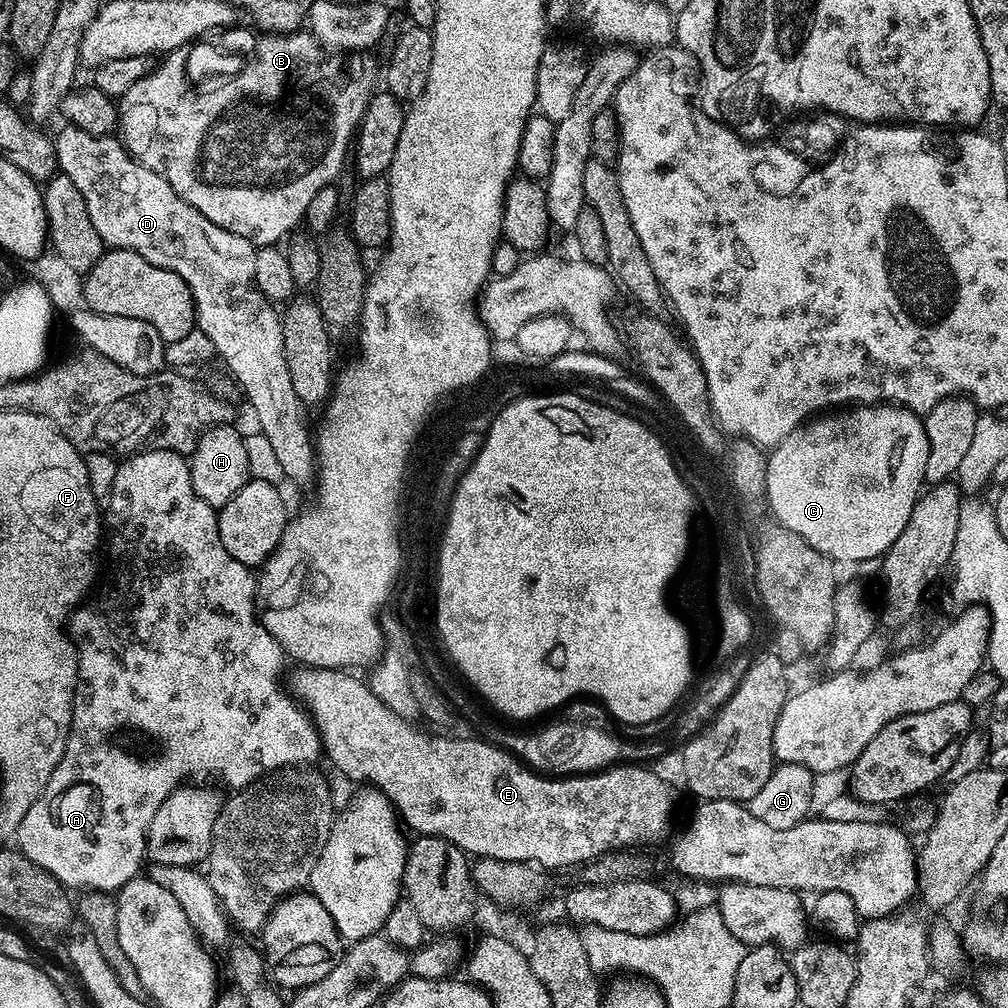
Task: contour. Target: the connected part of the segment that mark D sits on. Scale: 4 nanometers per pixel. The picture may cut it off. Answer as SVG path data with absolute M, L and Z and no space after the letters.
M64 126L60 133L55 134L54 141L59 171L70 178L70 182L78 186L82 198L86 198L90 222L94 222L94 230L98 230L105 245L109 249L125 248L134 254L142 254L146 262L176 272L186 281L192 292L192 300L196 303L196 328L212 340L216 356L220 360L224 359L225 366L240 383L249 406L256 411L259 431L264 433L275 449L285 481L311 485L318 476L314 436L310 428L308 432L308 424L304 421L305 405L300 403L298 394L294 394L294 382L290 382L282 338L284 321L281 313L277 305L267 300L256 285L254 258L257 245L238 234L222 230L222 226L214 226L206 214L194 210L194 206L185 202L164 176L154 174L154 170L139 164L119 139L91 136L81 128Z

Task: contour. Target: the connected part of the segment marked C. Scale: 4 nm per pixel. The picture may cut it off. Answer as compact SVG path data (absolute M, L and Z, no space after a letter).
M881 402L824 414L795 428L782 443L771 449L764 487L766 504L776 515L773 516L775 523L798 534L798 538L829 560L875 561L883 557L894 538L906 530L906 522L910 522L910 514L926 484L927 457L924 421L909 408Z

